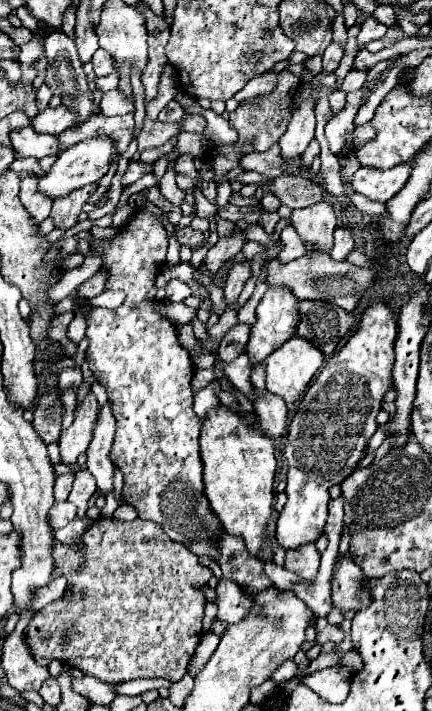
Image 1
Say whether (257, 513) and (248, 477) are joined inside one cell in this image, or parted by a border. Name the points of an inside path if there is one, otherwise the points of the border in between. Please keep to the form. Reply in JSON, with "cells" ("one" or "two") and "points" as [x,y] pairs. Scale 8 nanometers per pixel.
{"cells":"one","points":[[252,495]]}

